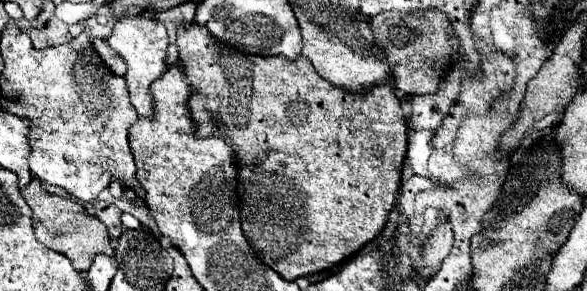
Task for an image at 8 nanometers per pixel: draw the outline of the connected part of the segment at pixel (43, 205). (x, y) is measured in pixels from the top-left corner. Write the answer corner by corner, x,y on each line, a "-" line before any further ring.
35,178
27,184
27,188
21,190
21,194
33,210
33,228
35,228
37,240
41,244
45,244
49,250
55,250
55,252
67,256
77,272
89,270
89,266
97,254
113,256
107,228
95,216
91,216
77,200
49,194
43,188
43,184

